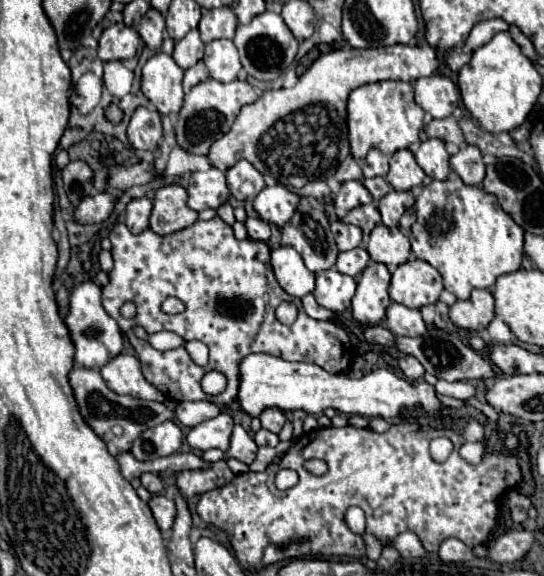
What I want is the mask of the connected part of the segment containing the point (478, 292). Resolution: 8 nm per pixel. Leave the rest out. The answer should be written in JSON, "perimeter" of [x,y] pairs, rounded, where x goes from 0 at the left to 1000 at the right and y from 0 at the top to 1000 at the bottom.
{"perimeter":[[[871,502],[864,519],[838,523],[827,533],[827,557],[860,575],[886,575],[908,554],[908,519],[893,502]]]}

